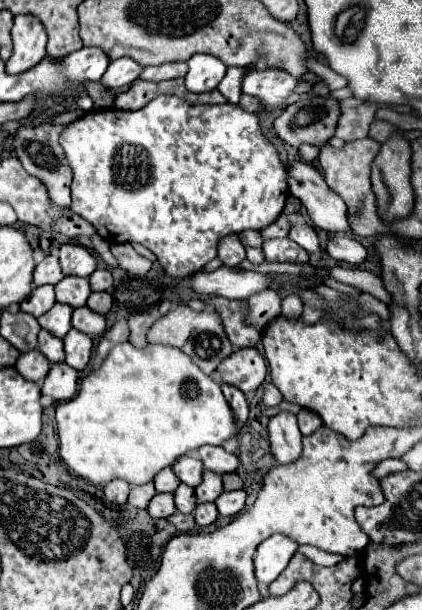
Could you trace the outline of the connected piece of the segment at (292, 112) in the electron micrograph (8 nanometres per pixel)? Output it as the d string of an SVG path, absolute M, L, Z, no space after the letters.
M316 96L298 100L296 104L288 106L274 122L276 134L292 144L314 144L324 146L336 130L340 118L340 100L332 96Z

